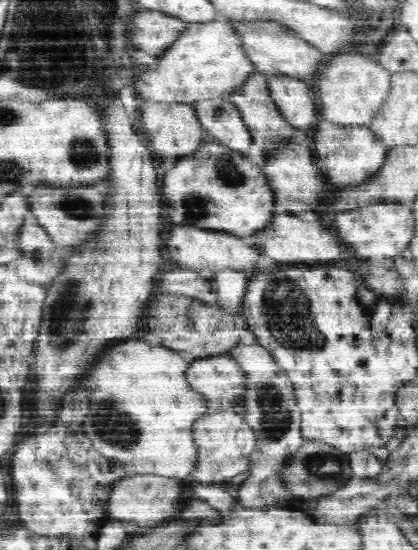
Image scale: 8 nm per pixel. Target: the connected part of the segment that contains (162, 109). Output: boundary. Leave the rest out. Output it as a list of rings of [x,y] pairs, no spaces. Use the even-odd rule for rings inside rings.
[[[146,100],[140,103],[140,117],[143,131],[157,153],[161,155],[191,155],[199,150],[210,138],[198,115],[198,108],[190,103],[169,103],[166,101]]]

